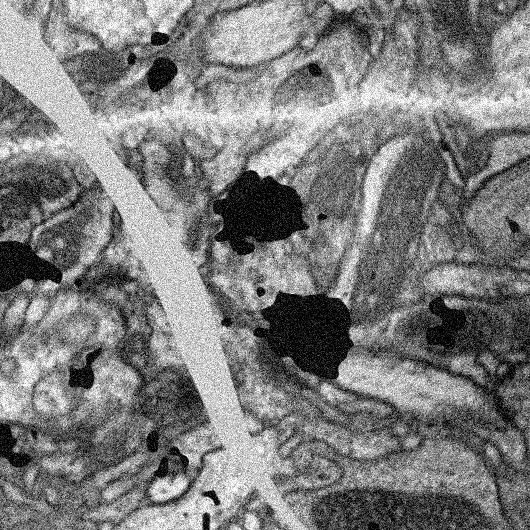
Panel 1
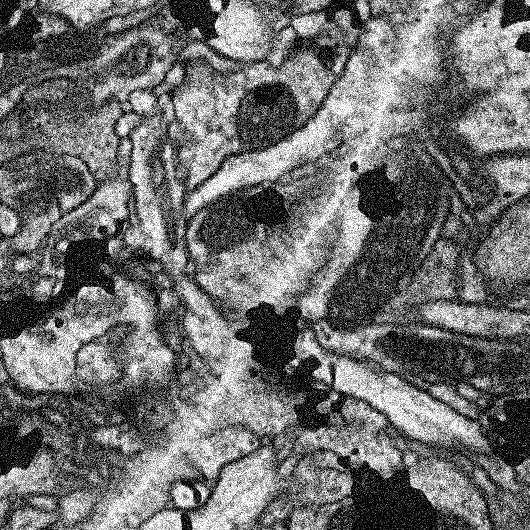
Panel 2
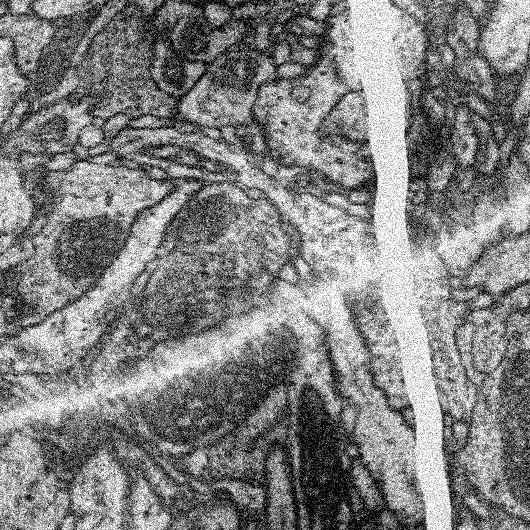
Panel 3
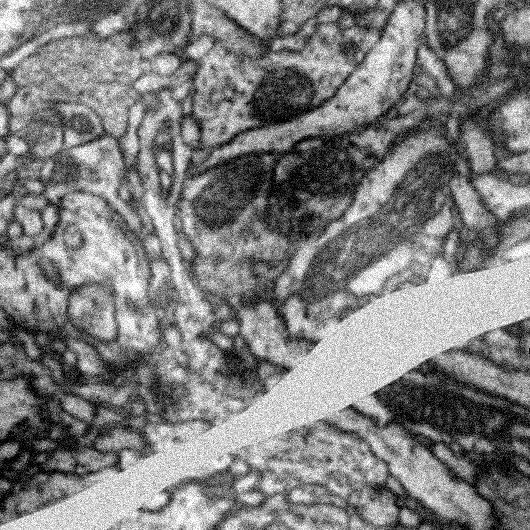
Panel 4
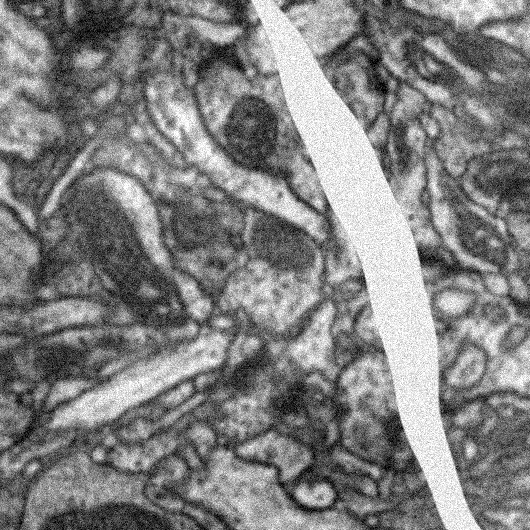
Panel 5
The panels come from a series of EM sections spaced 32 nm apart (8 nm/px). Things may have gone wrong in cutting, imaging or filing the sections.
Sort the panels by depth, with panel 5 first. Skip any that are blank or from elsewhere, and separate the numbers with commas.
5, 1, 2, 3, 4

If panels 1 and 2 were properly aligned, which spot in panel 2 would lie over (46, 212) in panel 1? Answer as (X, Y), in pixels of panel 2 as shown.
(64, 208)

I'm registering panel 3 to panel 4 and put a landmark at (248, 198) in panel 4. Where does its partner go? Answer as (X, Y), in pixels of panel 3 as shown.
(208, 237)

